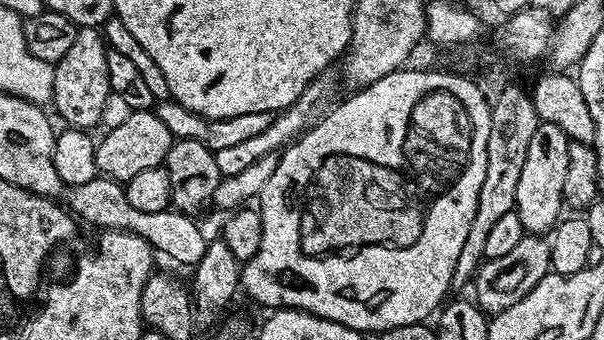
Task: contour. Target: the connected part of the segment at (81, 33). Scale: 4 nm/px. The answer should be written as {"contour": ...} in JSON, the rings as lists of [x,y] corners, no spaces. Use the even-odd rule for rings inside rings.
{"contour":[[[94,27],[79,28],[70,50],[56,62],[54,72],[53,96],[51,107],[65,121],[67,127],[92,130],[104,116],[108,100],[112,96],[110,73],[106,67],[109,47],[103,33]]]}

